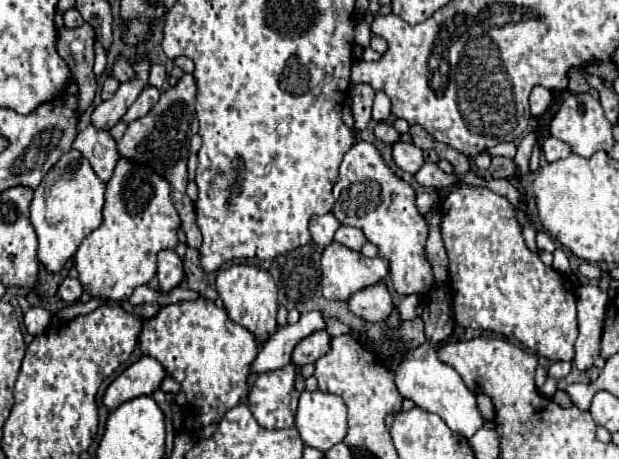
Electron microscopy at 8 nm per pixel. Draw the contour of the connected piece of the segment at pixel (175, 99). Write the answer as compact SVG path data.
M184 75L176 87L170 87L162 93L160 101L152 107L152 111L136 121L132 121L124 133L124 137L118 141L118 153L122 157L130 157L138 163L150 165L156 173L166 177L172 185L172 203L176 205L176 211L180 213L182 229L186 233L186 243L192 249L200 249L202 237L200 229L196 225L196 213L194 213L194 203L186 197L186 161L190 153L190 137L198 133L198 119L194 111L194 101L196 101L196 79L192 75Z

